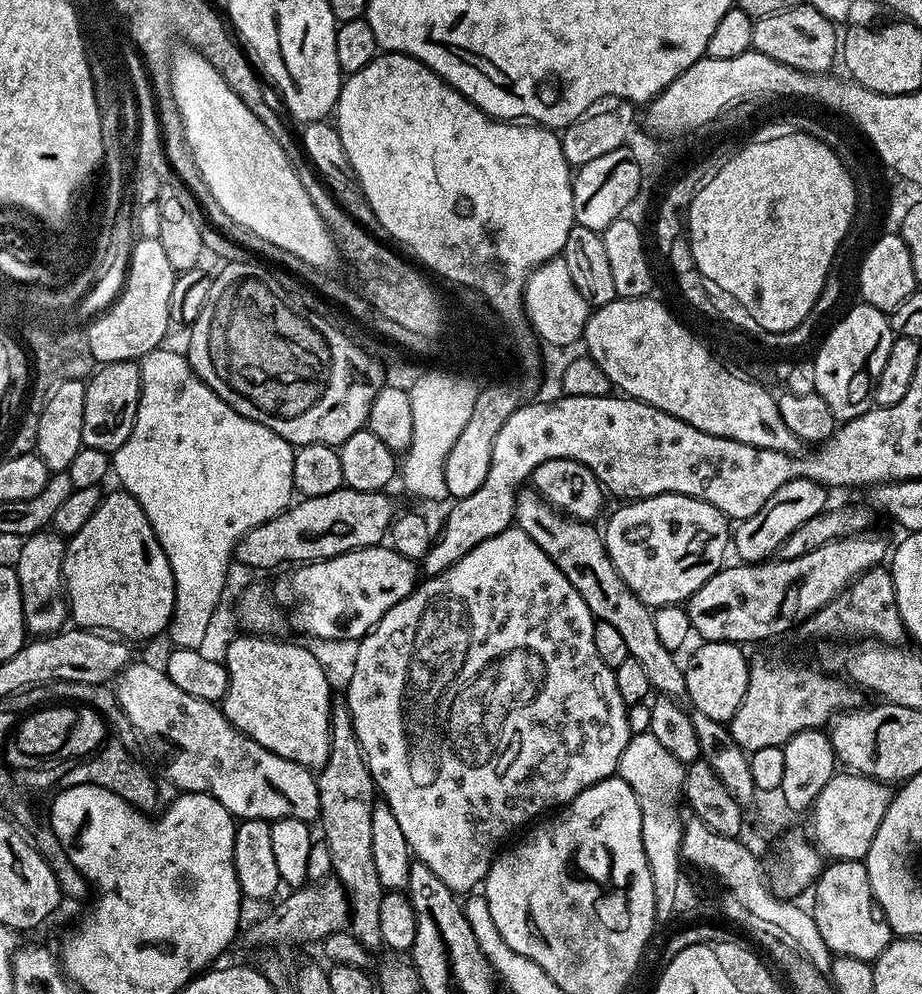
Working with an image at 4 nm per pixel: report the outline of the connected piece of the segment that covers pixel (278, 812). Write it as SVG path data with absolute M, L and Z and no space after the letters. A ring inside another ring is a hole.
M133 662L124 667L115 677L114 689L122 710L126 710L126 718L140 733L145 741L152 743L156 752L168 753L164 756L164 772L172 784L177 784L184 792L204 792L213 796L234 818L240 820L267 820L273 822L280 819L296 818L312 822L319 817L320 799L313 769L304 768L298 762L290 762L270 750L266 750L258 742L254 742L244 732L239 732L223 711L213 701L194 698L194 694L186 694L186 690L178 690L174 682L170 682L163 667L152 664Z

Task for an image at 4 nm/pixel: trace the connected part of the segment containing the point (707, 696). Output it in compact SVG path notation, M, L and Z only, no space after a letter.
M709 640L699 646L701 648L693 654L692 661L684 668L687 703L692 708L702 710L706 718L727 722L732 719L746 694L750 660L744 657L745 649L739 644Z

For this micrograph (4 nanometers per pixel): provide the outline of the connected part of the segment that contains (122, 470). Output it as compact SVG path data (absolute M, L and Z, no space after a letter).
M168 346L155 348L152 352L147 352L141 356L139 361L141 372L140 400L137 402L136 421L133 422L133 429L129 438L123 442L120 449L111 453L110 468L121 480L123 491L132 495L142 506L166 558L170 562L170 570L174 574L176 583L176 611L172 614L172 619L166 629L166 636L177 648L203 649L204 639L208 636L208 627L212 624L212 615L216 612L216 603L220 600L220 595L224 592L224 583L228 580L228 563L231 565L234 560L236 543L254 526L262 522L272 520L285 508L289 507L294 500L294 489L292 486L292 475L294 474L294 448L288 441L284 440L274 430L238 414L210 386L206 386L196 376L196 372L188 365L188 357L183 351L171 352Z

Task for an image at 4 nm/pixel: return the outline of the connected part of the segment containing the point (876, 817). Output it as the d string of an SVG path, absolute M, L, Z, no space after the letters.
M837 771L822 786L822 794L814 798L812 807L807 813L807 839L821 857L833 860L864 860L870 850L870 842L874 834L878 834L878 826L882 826L882 818L886 818L886 810L890 810L890 802L894 795L891 783L875 780L869 776L859 776L856 772Z

